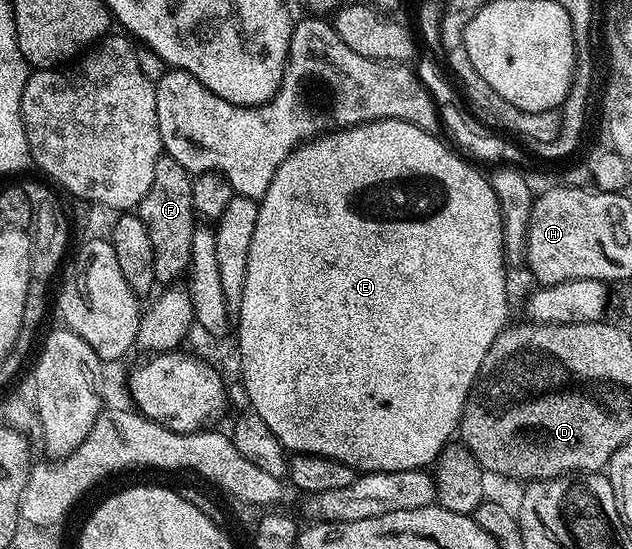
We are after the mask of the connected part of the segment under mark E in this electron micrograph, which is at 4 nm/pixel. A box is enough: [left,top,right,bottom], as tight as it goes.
[238,118,509,472]

